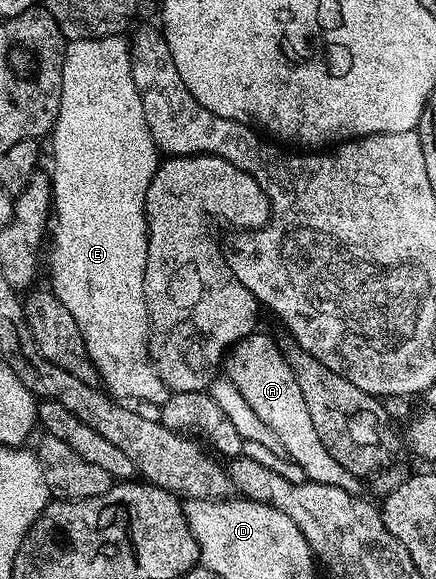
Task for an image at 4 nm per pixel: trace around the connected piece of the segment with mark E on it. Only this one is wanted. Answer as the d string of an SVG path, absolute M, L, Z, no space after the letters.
M108 35L98 39L70 39L65 44L65 60L63 61L63 89L61 90L61 108L57 123L53 126L53 171L51 182L53 185L53 211L55 212L55 226L51 231L53 252L49 255L49 279L53 294L67 305L71 317L79 325L79 333L83 333L83 341L87 345L87 353L101 374L104 390L118 401L133 401L154 403L160 405L168 401L171 394L168 385L159 377L159 373L149 362L149 310L145 300L145 270L147 269L147 249L149 248L149 220L145 198L147 189L157 171L159 152L153 144L151 129L147 129L147 117L143 113L143 101L139 97L139 89L135 85L135 77L131 77L130 40L121 35Z

